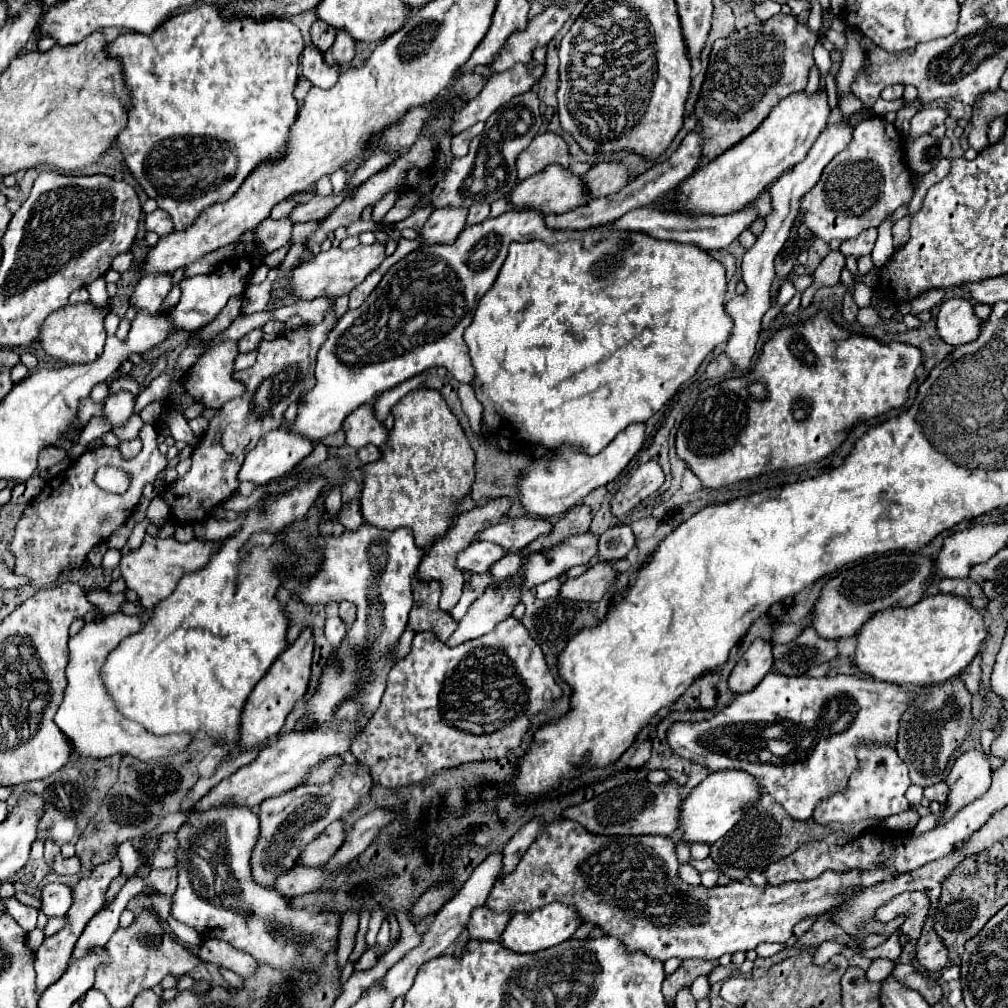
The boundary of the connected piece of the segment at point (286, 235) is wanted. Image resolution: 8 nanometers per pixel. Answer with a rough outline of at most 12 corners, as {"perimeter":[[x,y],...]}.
{"perimeter":[[290,217],[256,227],[256,241],[268,253],[290,241]]}

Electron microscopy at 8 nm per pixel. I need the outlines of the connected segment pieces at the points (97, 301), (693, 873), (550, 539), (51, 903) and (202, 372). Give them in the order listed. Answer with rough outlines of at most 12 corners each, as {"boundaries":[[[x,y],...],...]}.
{"boundaries":[[[100,277],[88,285],[92,305],[106,311],[108,293],[106,283]],[[690,863],[680,865],[680,877],[700,885],[700,873]],[[590,507],[570,509],[552,533],[522,549],[524,555],[552,549],[566,537],[588,531]],[[64,883],[42,889],[42,911],[62,917],[74,903],[72,889]],[[238,341],[210,345],[182,379],[208,409],[242,397]]]}

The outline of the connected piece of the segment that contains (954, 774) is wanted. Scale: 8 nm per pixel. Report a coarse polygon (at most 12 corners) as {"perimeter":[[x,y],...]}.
{"perimeter":[[984,751],[962,753],[944,779],[938,825],[982,797],[992,767]]}

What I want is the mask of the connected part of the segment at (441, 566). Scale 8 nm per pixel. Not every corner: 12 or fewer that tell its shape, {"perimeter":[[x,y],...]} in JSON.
{"perimeter":[[508,497],[462,511],[430,547],[420,579],[442,581],[440,609],[462,595],[458,555],[476,533],[508,515]]}

